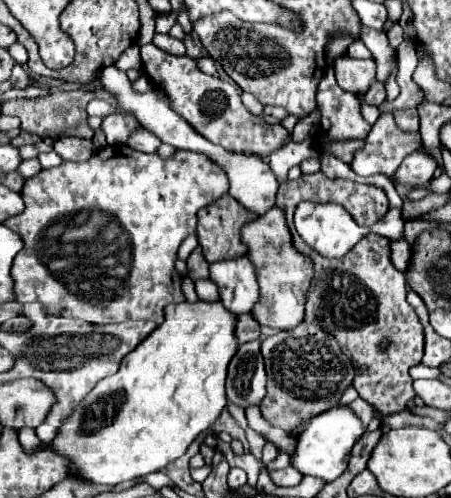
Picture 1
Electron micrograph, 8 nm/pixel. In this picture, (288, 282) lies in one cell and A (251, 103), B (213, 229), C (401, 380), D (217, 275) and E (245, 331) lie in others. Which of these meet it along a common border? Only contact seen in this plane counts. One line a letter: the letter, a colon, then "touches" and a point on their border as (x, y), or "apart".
A: apart
B: touches (241, 236)
C: touches (306, 295)
D: touches (257, 280)
E: touches (255, 318)

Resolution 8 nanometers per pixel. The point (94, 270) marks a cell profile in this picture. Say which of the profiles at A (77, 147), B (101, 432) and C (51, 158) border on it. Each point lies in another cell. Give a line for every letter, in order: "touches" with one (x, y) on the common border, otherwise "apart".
A: touches (80, 160)
B: touches (164, 309)
C: touches (53, 167)

